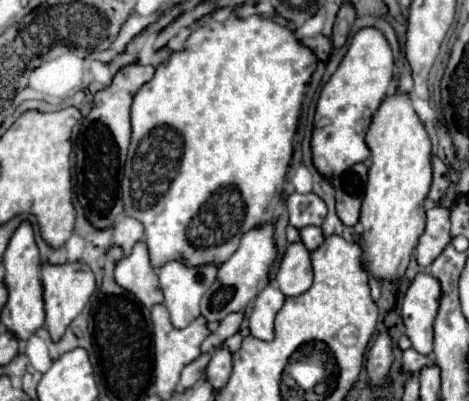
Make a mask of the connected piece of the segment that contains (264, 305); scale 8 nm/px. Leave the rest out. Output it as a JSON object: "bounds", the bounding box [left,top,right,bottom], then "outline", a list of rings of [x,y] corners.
{"bounds":[250,284,284,340],"outline":[[[268,284],[256,298],[252,316],[250,316],[250,332],[258,340],[272,340],[274,338],[274,318],[284,306],[284,294]]]}

